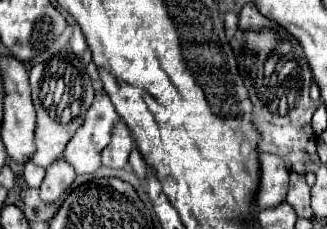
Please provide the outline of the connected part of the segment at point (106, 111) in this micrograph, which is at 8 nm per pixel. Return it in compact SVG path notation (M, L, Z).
M96 89L84 123L70 139L64 153L78 175L94 173L100 167L100 151L110 143L112 129L118 121L120 115L114 111L110 97L102 89Z

